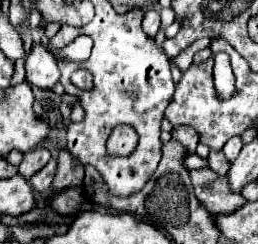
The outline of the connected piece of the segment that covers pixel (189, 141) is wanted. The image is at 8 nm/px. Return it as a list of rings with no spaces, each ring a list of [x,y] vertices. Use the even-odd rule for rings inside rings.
[[[175,126],[175,128],[171,130],[171,140],[179,142],[181,146],[185,146],[185,150],[189,150],[191,154],[193,154],[195,148],[197,148],[197,132],[195,132],[195,128],[191,128],[191,126]]]

